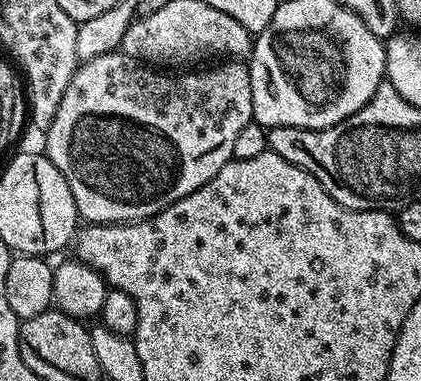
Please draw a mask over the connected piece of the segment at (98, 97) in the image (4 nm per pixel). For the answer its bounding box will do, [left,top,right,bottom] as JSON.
[44,52,253,223]

